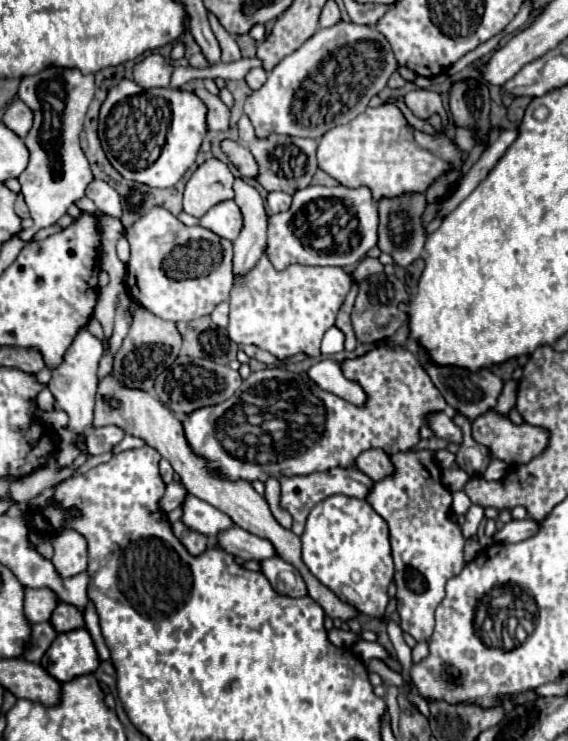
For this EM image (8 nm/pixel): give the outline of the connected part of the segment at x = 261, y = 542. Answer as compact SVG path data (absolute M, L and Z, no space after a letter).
M231 527L229 531L223 531L221 535L217 535L215 541L227 553L231 553L243 561L249 561L249 559L263 561L263 559L277 555L275 547L267 539L261 539L241 527Z

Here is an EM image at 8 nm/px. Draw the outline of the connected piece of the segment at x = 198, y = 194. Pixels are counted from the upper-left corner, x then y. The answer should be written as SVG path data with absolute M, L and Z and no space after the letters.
M207 159L185 185L183 211L201 219L213 205L233 199L233 173L219 159Z

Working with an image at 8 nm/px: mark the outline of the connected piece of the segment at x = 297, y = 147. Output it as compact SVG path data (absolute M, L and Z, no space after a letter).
M247 115L239 119L239 137L241 143L253 153L253 157L259 163L259 177L257 181L267 189L267 191L285 191L293 195L299 189L305 189L317 167L317 141L315 139L301 139L301 137L287 137L287 135L269 135L267 139L257 139L253 125Z

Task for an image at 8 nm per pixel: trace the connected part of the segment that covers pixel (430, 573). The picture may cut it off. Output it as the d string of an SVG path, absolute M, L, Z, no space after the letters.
M399 451L397 455L389 455L389 459L393 463L393 473L375 481L365 501L389 527L399 625L417 641L427 641L435 627L435 609L445 597L445 583L465 567L465 539L459 525L449 519L451 491L441 481L441 467L435 461L435 451Z

